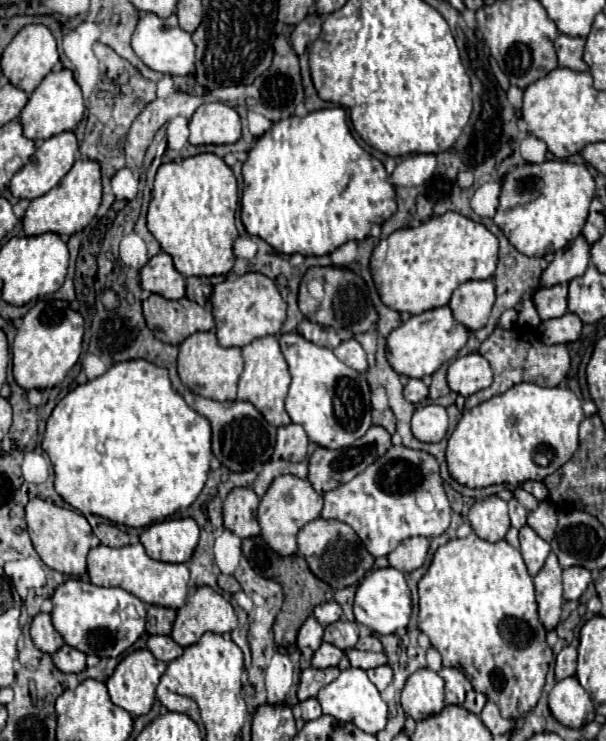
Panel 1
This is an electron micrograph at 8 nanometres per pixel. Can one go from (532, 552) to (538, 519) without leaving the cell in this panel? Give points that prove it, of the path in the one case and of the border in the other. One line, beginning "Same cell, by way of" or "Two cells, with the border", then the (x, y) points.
Two cells, with the border (527, 524), (542, 539), (550, 542)

